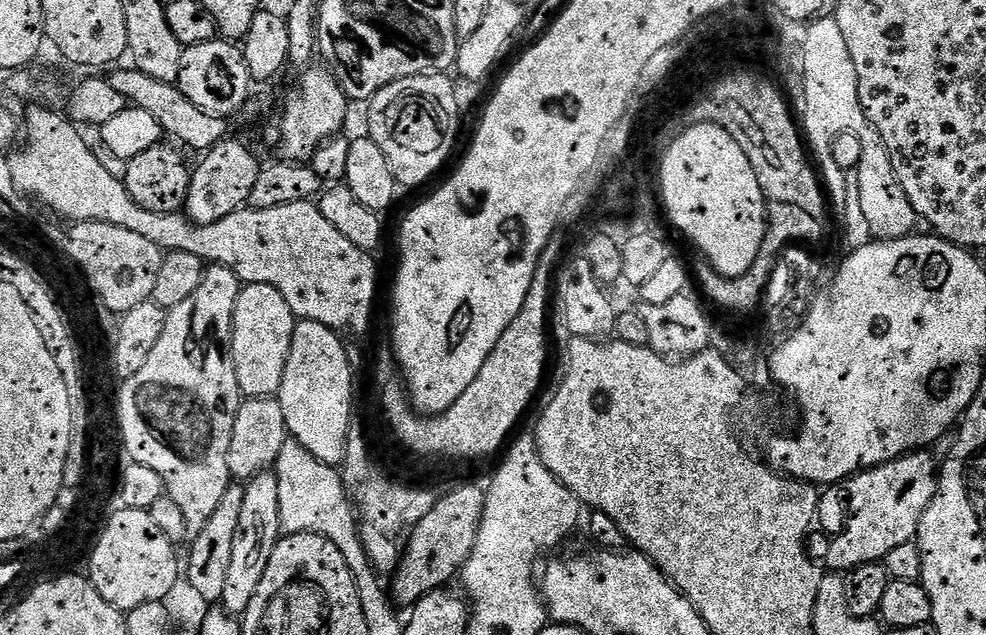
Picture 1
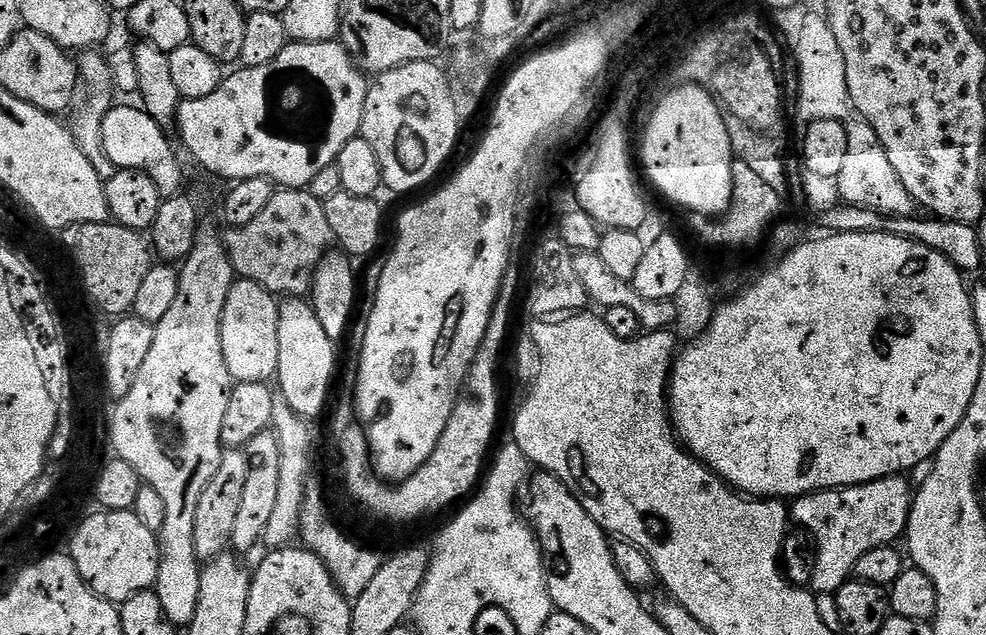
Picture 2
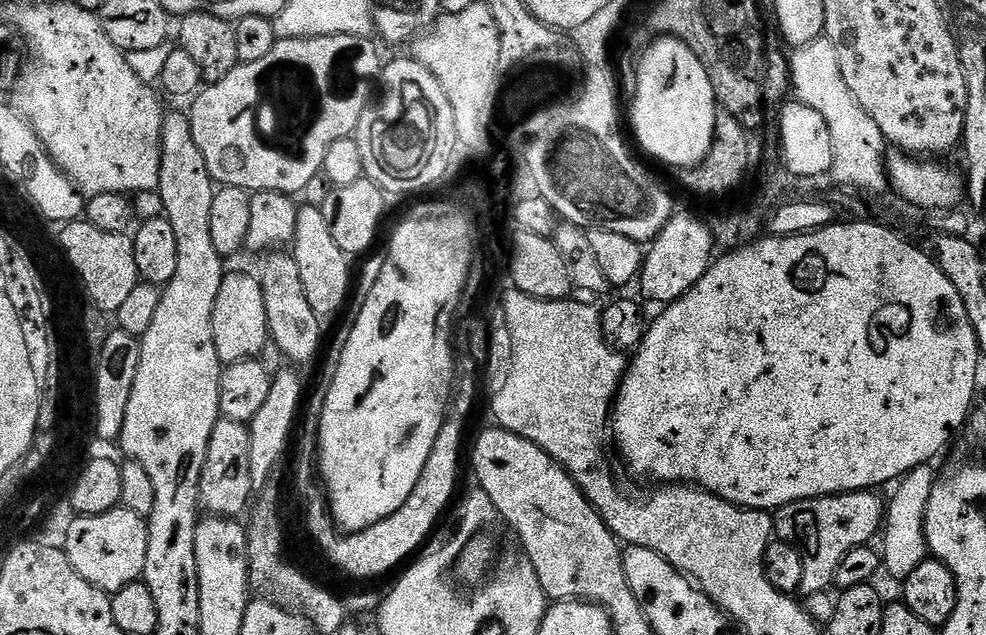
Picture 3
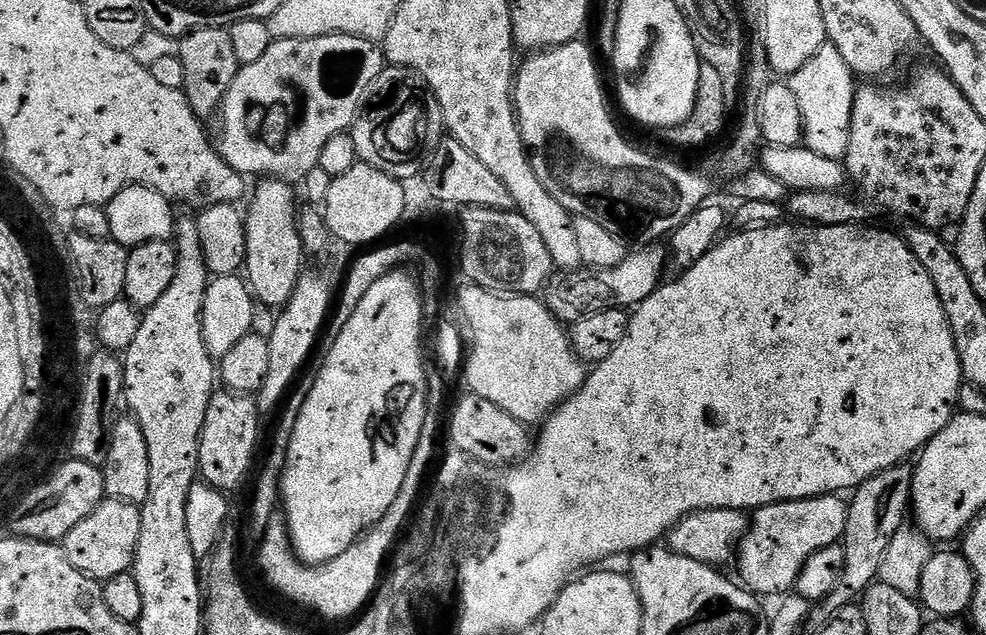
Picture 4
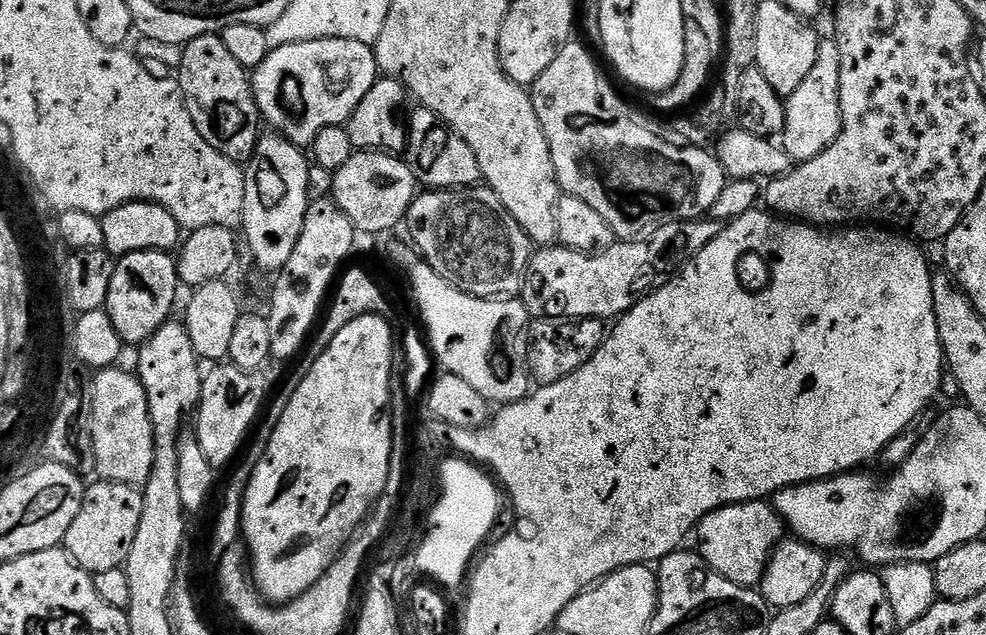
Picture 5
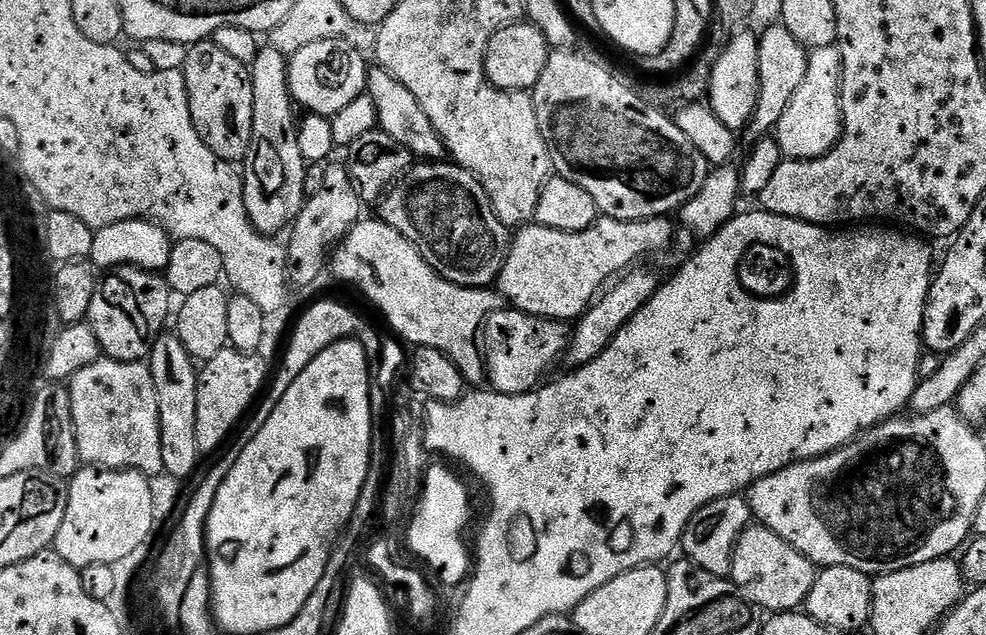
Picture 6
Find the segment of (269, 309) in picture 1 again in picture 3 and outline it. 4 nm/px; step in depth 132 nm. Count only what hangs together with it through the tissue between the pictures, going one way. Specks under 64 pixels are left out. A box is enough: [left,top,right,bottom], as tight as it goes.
[212,271,269,365]

